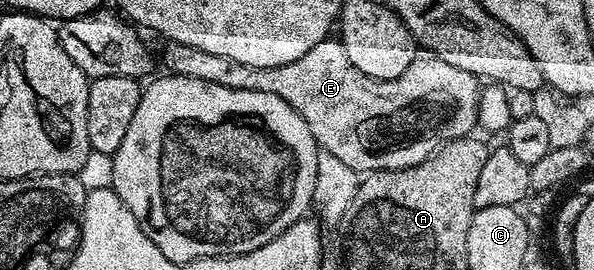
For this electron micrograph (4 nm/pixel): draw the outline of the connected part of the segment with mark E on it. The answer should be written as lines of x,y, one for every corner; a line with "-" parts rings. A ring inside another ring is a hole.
327,38
321,40
304,58
296,62
284,62
284,66
244,66
244,62
232,62
224,54
208,54
208,50
196,50
196,46
184,46
173,42
165,45
166,53
160,60
167,64
169,71
176,76
200,78
216,86
228,86
232,90
256,90
264,94
276,94
284,98
292,110
304,118
312,138
321,151
340,158
344,166
352,166
359,174
404,170
424,162
441,144
447,144
461,136
469,136
478,124
478,103
482,97
483,85
478,77
468,74
468,70
456,70
448,66
433,54
415,55
412,66
400,74
398,80
377,80
360,74
356,66
348,59
348,50
344,50
341,39

